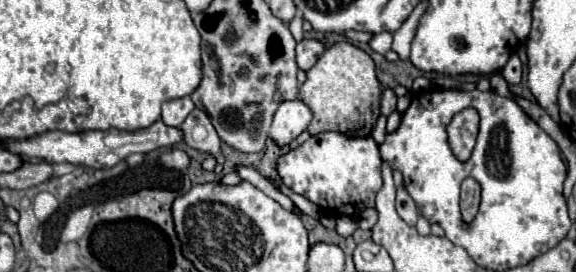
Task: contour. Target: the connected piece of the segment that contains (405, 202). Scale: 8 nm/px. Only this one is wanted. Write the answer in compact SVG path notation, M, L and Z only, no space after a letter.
M405 188L397 190L397 212L407 224L415 226L415 222L417 222L417 208L415 208L415 202L411 200L411 196L407 194Z

